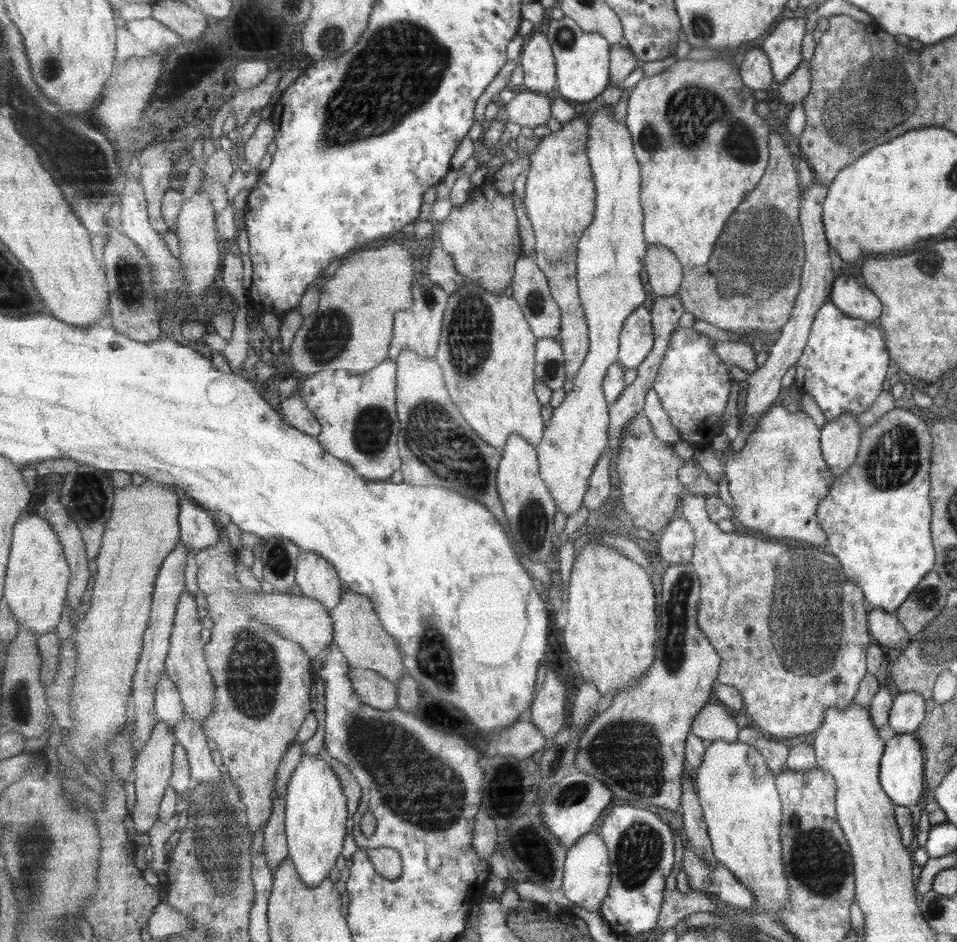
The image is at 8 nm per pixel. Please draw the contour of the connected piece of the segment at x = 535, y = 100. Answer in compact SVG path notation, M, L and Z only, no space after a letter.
M537 91L517 92L517 96L503 106L502 114L509 121L528 126L536 131L544 129L554 117L553 99Z

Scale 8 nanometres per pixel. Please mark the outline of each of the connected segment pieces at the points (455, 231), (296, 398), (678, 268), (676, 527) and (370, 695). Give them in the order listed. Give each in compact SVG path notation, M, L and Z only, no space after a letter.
M490 181L480 186L480 190L482 196L475 187L467 204L454 206L449 217L442 222L439 233L441 246L454 257L458 271L468 280L476 281L496 294L505 293L515 280L517 262L522 256L516 200L513 194L500 191Z
M301 388L282 402L282 412L292 426L306 432L306 434L319 437L323 433L322 424L312 412L312 408L306 404L306 400L300 392Z
M649 243L646 269L657 296L681 294L686 277L684 267L680 257L670 247Z
M684 516L673 521L662 532L660 551L672 565L692 563L696 550L696 531Z
M351 666L350 678L365 703L380 710L399 708L398 685L377 670Z

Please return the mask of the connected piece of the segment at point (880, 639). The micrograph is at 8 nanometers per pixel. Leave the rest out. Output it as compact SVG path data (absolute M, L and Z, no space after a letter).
M876 607L869 608L867 622L869 634L875 644L897 648L900 651L907 650L911 638L895 613Z

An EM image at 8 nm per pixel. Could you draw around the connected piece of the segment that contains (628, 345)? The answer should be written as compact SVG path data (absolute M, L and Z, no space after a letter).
M642 305L624 327L619 363L626 369L640 369L656 344L653 309Z

